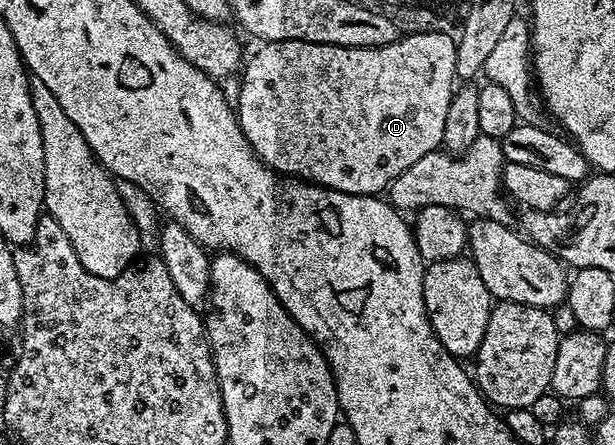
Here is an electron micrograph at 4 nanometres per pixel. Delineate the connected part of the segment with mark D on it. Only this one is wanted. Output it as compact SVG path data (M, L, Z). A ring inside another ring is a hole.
M438 30L403 34L391 44L386 44L380 48L346 48L345 46L318 44L304 40L272 40L264 43L260 47L263 49L252 60L250 57L242 69L243 81L239 84L239 104L237 100L239 128L251 144L251 151L268 168L272 168L274 172L284 176L319 184L322 188L332 188L345 194L375 196L382 193L391 181L397 178L397 174L409 170L409 166L413 166L413 162L417 162L417 158L425 158L425 154L436 151L443 143L445 114L449 114L449 102L457 88L455 74L456 41L452 37L450 40L444 32Z

